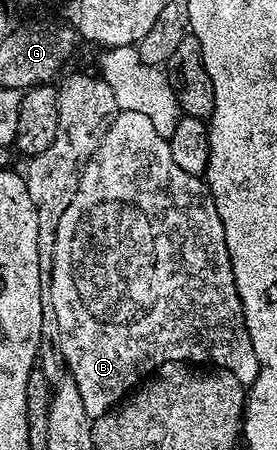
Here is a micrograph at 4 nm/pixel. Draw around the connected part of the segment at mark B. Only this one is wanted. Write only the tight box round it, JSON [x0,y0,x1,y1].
[47,109,259,419]

